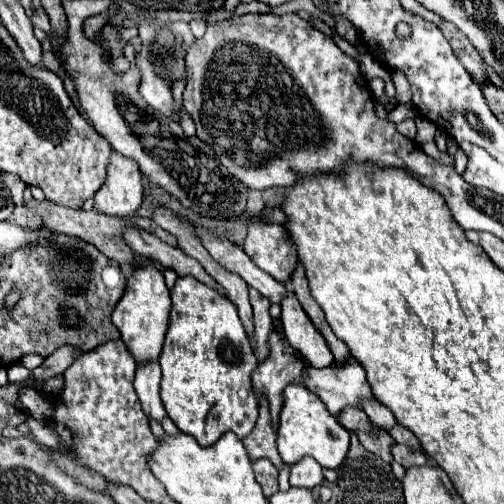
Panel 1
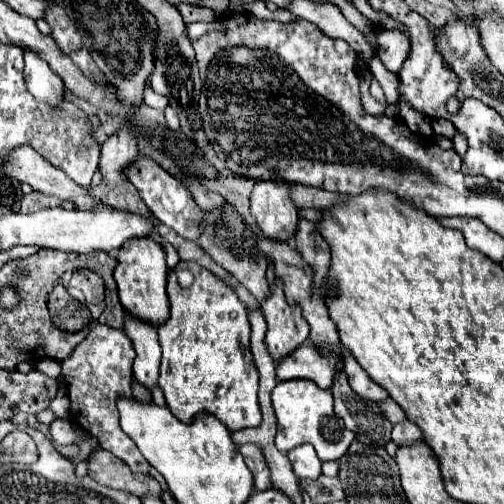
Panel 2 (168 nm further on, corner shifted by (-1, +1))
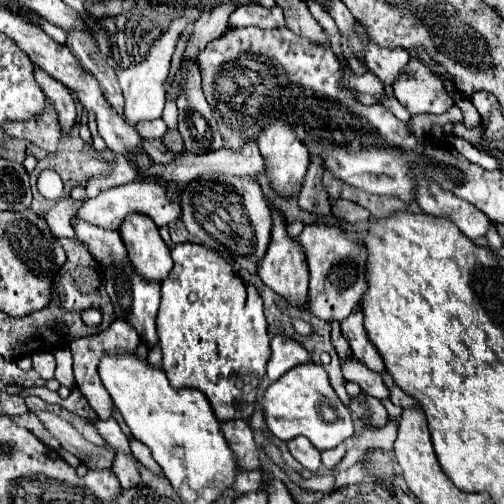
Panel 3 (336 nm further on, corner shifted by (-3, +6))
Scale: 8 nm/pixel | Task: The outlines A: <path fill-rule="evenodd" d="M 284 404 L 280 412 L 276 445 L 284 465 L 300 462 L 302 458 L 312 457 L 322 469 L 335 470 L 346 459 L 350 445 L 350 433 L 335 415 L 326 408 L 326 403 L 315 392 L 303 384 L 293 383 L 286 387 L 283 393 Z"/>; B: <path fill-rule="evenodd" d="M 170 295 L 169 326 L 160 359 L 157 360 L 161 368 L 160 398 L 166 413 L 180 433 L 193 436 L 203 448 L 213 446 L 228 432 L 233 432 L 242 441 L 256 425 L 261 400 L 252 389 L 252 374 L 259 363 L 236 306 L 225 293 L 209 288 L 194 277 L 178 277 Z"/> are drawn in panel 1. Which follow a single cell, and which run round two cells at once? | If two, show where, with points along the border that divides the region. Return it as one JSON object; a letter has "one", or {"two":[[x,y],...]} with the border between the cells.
{"A":"one","B":"one"}

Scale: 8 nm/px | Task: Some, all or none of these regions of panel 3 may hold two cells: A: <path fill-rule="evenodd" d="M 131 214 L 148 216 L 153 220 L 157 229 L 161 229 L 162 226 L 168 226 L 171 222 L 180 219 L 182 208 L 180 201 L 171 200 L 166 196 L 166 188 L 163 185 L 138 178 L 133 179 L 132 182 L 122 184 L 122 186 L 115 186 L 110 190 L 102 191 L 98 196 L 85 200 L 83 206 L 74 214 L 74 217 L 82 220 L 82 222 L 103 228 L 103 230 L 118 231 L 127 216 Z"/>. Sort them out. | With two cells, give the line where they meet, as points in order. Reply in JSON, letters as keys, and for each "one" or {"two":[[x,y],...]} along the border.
{"A":"one"}

